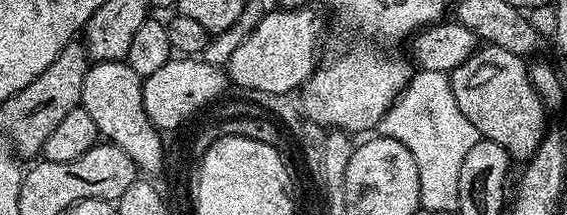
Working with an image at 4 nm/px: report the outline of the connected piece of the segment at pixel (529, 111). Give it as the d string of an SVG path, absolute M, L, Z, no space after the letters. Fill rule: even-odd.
M482 44L477 52L472 53L458 69L453 70L449 81L459 110L475 125L484 140L499 143L499 147L508 151L510 158L517 160L518 157L518 162L521 163L537 154L539 143L547 132L547 124L545 125L547 110L535 87L531 87L526 58L515 55L511 51L503 51L503 47Z

